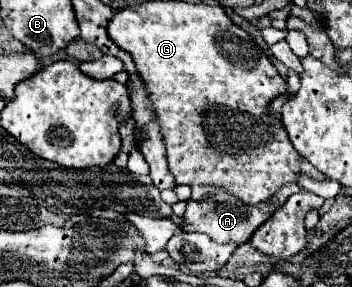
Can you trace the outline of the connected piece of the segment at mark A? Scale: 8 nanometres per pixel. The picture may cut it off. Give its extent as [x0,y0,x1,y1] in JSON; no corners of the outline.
[183,184,301,244]

